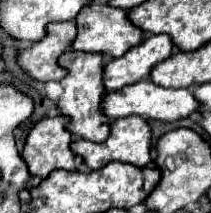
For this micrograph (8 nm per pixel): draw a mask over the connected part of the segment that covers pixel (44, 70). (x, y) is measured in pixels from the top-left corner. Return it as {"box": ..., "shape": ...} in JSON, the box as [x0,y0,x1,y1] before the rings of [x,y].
{"box":[19,20,77,82],"shape":[[[75,20],[55,22],[47,26],[47,36],[41,42],[31,46],[29,50],[19,52],[19,64],[35,80],[41,82],[61,80],[63,76],[67,76],[67,70],[59,66],[59,56],[71,48],[75,36],[77,36]]]}

